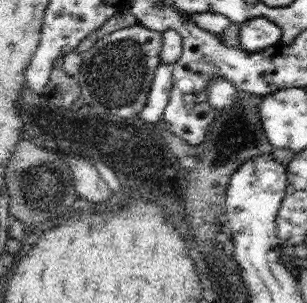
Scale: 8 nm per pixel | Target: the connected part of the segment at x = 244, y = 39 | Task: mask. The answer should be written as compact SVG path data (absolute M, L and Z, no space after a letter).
M255 17L240 25L240 45L251 53L277 45L281 37L282 29L265 17Z

